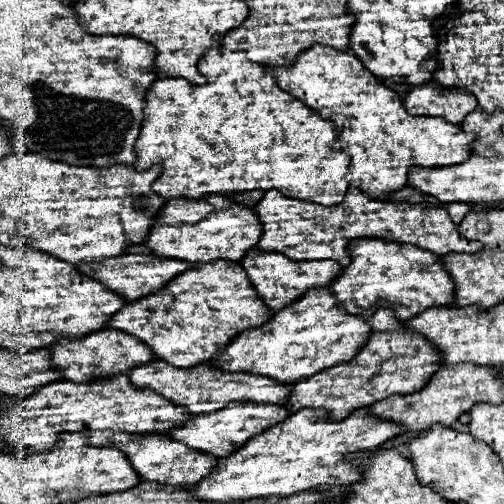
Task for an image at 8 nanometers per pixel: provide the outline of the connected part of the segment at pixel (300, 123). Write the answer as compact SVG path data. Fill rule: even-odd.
M217 48L207 52L201 62L199 62L199 72L207 78L205 86L193 86L189 82L179 82L179 78L159 78L157 82L153 82L153 86L147 92L147 106L143 112L143 124L141 124L141 132L139 138L135 142L135 170L147 170L153 164L161 164L163 172L161 176L153 182L153 192L159 192L165 200L169 198L201 198L207 194L227 194L227 192L245 192L245 190L271 190L277 188L279 192L283 192L289 198L299 198L299 200L309 200L321 206L333 206L339 204L349 188L347 180L345 180L345 172L347 172L347 164L349 164L349 156L343 154L339 148L333 146L335 142L335 126L327 120L321 118L321 114L313 112L311 108L307 108L303 102L299 102L297 98L293 98L289 92L283 92L271 76L265 74L265 68L261 64L255 64L251 60L245 58L245 52L231 52L225 48Z

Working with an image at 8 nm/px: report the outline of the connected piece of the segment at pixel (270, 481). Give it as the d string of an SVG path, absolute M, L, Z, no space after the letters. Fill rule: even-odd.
M365 408L351 412L345 420L329 422L323 410L299 410L265 432L253 436L241 450L219 458L217 466L205 480L189 486L187 492L201 496L201 500L251 500L267 496L291 496L317 486L343 486L359 480L359 472L343 460L345 452L363 452L381 446L387 438L401 434L401 426L377 420Z

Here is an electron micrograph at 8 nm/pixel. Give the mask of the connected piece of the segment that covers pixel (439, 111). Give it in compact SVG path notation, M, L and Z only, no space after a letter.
M435 82L415 86L407 92L405 110L413 116L441 116L451 124L461 124L463 118L477 108L477 100L469 92L455 92L449 88L441 88Z

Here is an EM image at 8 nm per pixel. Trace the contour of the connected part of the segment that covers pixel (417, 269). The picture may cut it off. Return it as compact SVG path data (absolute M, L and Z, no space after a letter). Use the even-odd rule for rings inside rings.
M359 238L359 240L349 242L347 252L351 256L351 264L345 266L335 280L331 280L329 290L337 298L337 304L349 314L371 316L377 308L383 306L383 308L393 308L397 318L409 320L431 306L449 306L449 302L453 300L453 280L441 266L439 258L427 250L421 250L411 244L393 242L393 240L387 242L381 238Z

